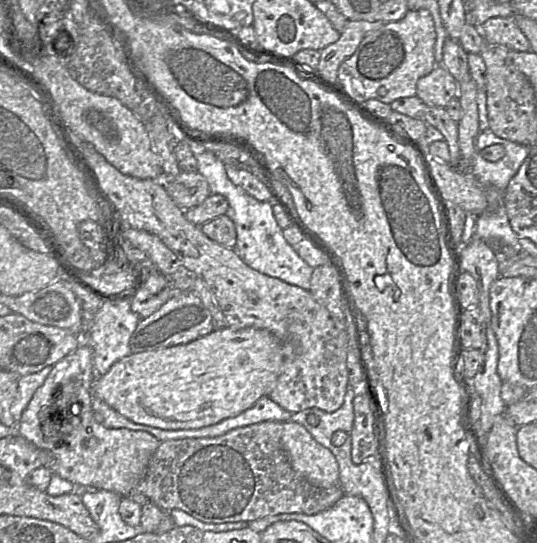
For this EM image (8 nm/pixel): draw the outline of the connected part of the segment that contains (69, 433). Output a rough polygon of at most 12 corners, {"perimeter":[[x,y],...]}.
{"perimeter":[[93,350],[53,365],[16,423],[53,474],[128,496],[161,442],[107,429]]}

